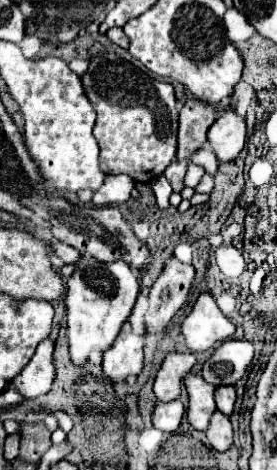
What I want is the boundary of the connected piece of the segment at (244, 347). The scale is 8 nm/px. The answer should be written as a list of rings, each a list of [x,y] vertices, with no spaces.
[[[229,339],[221,343],[203,363],[203,379],[213,385],[235,385],[253,359],[253,343]]]

